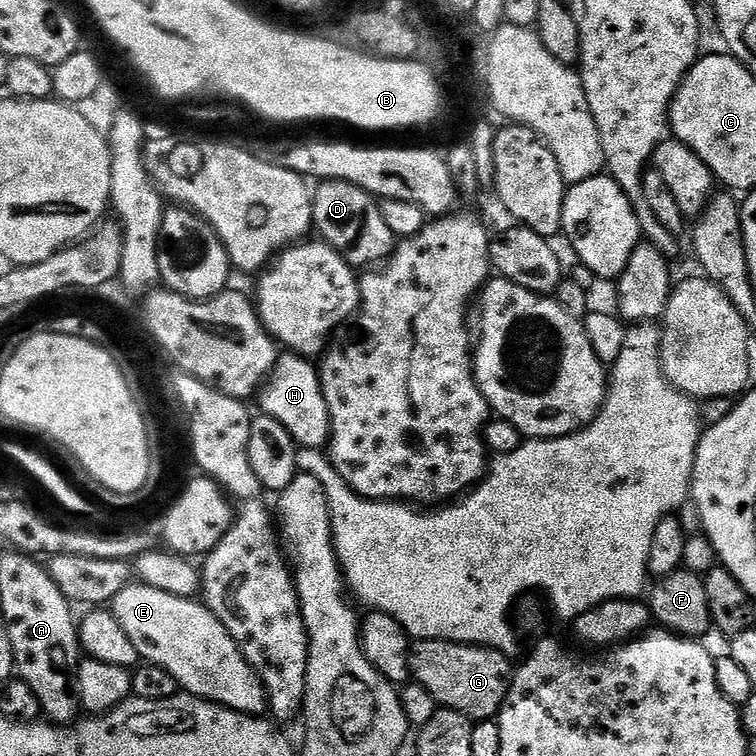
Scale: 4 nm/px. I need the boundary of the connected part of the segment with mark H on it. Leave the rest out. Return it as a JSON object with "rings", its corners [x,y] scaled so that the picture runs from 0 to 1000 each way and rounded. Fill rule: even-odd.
{"rings":[[[390,468],[372,470],[360,488],[357,501],[343,520],[343,529],[343,544],[373,558],[373,563],[378,563],[378,569],[397,593],[427,594],[435,586],[439,554],[431,537],[429,517],[423,513],[423,493],[411,475]]]}

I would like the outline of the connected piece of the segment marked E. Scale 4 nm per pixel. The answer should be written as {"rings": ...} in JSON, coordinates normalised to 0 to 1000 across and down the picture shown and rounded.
{"rings":[[[176,770],[149,791],[146,808],[156,817],[156,828],[167,833],[167,844],[177,849],[187,874],[208,878],[230,892],[247,919],[263,921],[324,947],[344,947],[354,937],[349,903],[325,876],[310,844],[304,844],[296,824],[263,792],[230,791],[220,780]]]}

